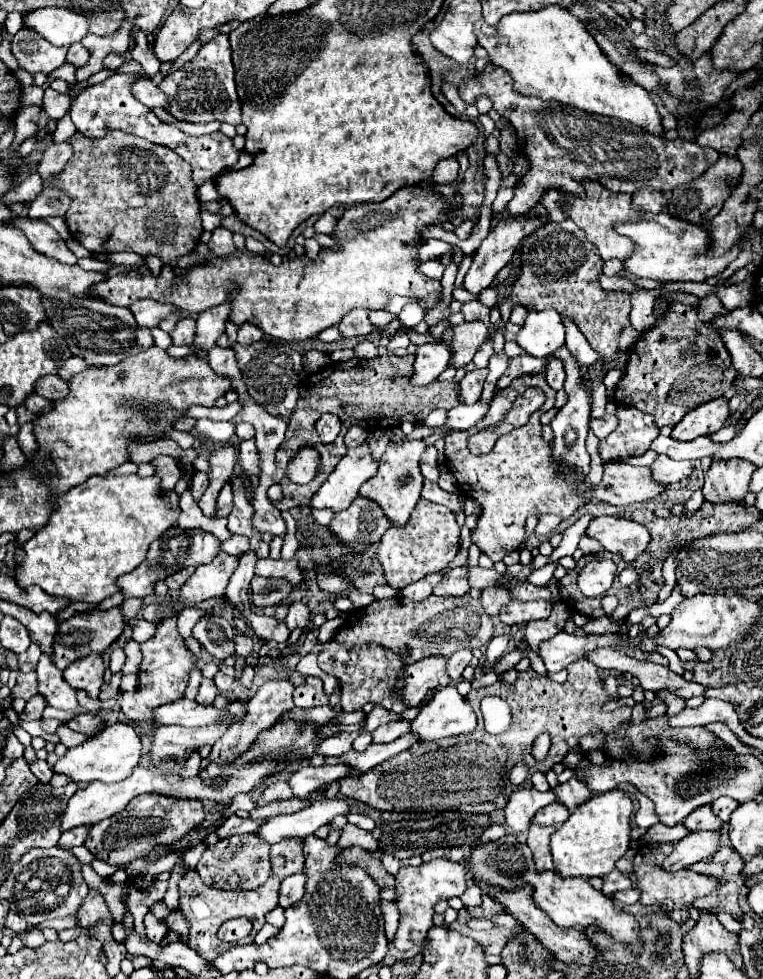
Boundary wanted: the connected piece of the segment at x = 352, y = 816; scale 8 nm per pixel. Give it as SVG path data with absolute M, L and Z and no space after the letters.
M348 813L348 823L356 825L356 827L362 827L366 831L374 831L376 829L376 823L370 817L360 815L360 813Z

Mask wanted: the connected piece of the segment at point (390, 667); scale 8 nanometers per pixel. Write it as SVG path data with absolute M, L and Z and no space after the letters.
M330 639L318 653L318 665L324 673L334 675L342 683L340 705L344 711L358 711L364 703L380 705L396 715L402 715L408 709L402 701L402 691L396 689L398 681L404 675L404 657L392 653L390 649L380 649L380 645L354 645L354 649L348 649L346 645Z

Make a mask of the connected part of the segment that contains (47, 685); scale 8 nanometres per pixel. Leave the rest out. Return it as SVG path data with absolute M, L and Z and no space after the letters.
M42 653L40 661L38 661L38 693L44 695L48 705L52 705L56 709L72 711L72 713L76 713L80 709L76 691L64 681L62 671L52 665L50 655L46 655L46 653Z

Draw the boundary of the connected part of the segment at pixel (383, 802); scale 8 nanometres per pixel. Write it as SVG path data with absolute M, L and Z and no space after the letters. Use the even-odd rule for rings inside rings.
M576 661L568 669L568 681L556 683L548 675L538 675L534 669L520 671L514 683L494 683L484 689L472 689L466 699L472 703L478 715L478 727L470 735L458 735L450 739L414 743L410 749L390 757L388 761L366 771L362 777L348 777L340 781L340 793L344 797L368 803L380 811L464 811L464 813L492 813L502 809L502 797L496 797L496 789L512 787L508 775L516 763L528 763L530 771L536 765L542 773L548 773L556 763L580 745L580 737L592 731L606 733L604 753L618 761L656 761L660 751L660 741L668 739L668 717L658 715L656 719L644 719L642 723L632 723L630 707L620 707L616 711L604 711L602 705L612 701L604 691L604 683L598 677L596 665L592 661ZM484 695L498 695L512 709L512 723L506 733L490 735L484 731L480 701ZM540 733L550 733L552 745L544 761L532 759L532 745Z

